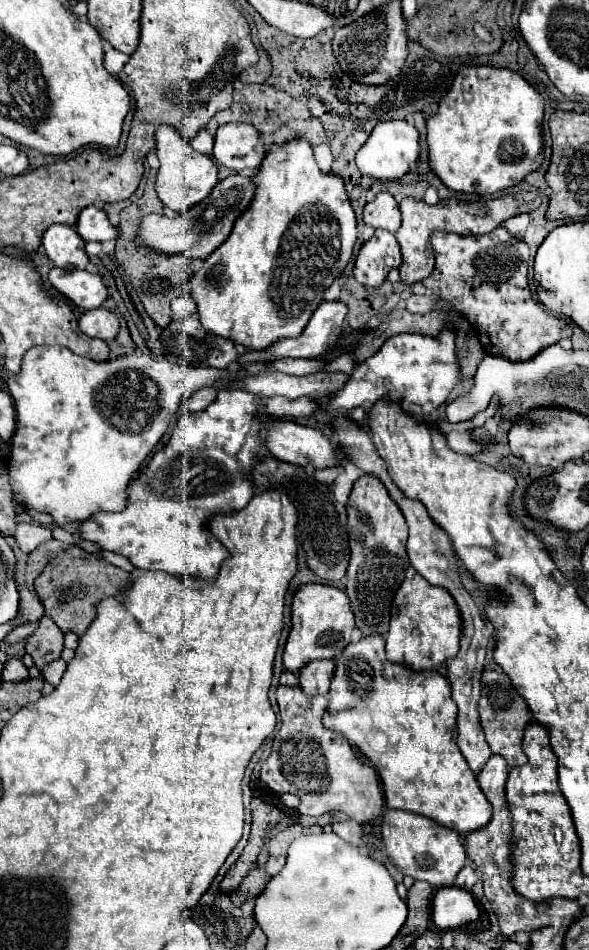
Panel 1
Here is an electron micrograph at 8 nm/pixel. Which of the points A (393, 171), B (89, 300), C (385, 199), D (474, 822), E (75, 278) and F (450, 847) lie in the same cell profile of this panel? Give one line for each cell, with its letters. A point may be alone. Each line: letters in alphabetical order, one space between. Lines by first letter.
A
B E
C
D
F

